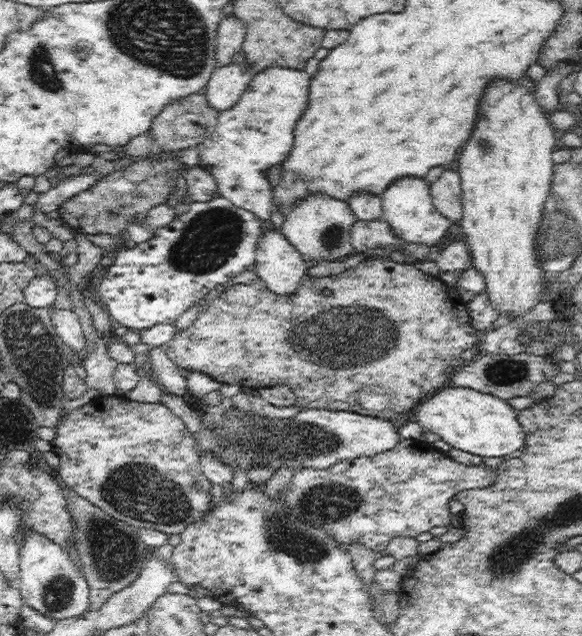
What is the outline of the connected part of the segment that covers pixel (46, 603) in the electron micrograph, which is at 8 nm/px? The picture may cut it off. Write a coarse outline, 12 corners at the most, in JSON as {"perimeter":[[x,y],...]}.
{"perimeter":[[31,531],[14,582],[48,618],[89,609],[68,549]]}

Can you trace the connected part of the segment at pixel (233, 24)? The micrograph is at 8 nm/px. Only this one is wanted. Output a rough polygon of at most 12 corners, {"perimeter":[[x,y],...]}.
{"perimeter":[[234,14],[217,31],[217,65],[241,52],[246,22]]}

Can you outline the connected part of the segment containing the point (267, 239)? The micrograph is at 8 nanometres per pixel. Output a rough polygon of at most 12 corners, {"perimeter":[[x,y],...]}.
{"perimeter":[[275,227],[260,236],[254,270],[270,292],[294,294],[307,268]]}

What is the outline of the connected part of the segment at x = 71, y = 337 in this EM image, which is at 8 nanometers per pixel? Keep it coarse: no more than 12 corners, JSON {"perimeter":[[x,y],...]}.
{"perimeter":[[71,309],[51,312],[62,342],[81,358],[86,334]]}

